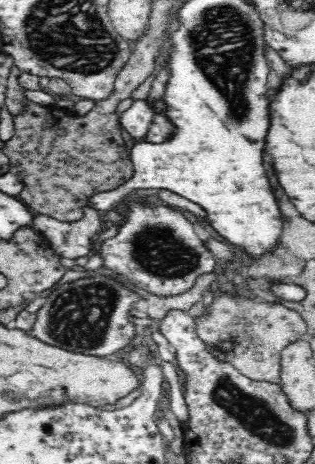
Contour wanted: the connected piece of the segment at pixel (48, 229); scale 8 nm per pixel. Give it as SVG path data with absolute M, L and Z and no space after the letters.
M88 206L85 208L84 217L79 220L63 221L47 215L35 215L35 230L45 237L61 259L89 257L93 241L104 229L95 209Z

